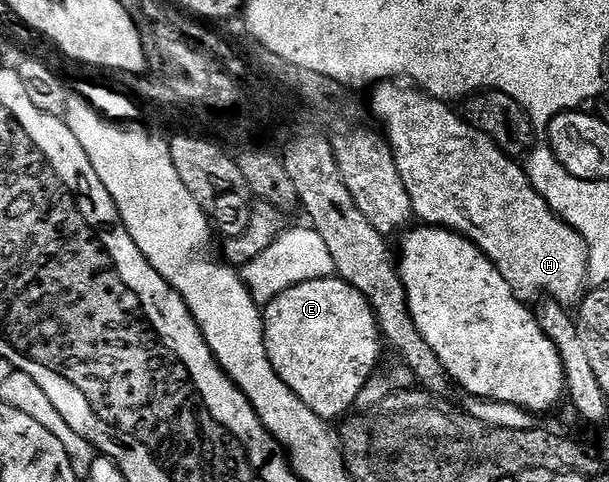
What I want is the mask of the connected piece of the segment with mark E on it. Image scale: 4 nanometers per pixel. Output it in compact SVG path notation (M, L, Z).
M338 275L311 279L271 299L264 306L263 316L267 359L271 359L275 375L279 375L279 379L283 379L283 383L287 383L287 387L291 387L291 391L295 391L297 398L307 403L315 415L326 419L344 418L350 412L348 409L357 405L357 396L363 387L378 372L377 360L383 348L381 328L364 295Z

